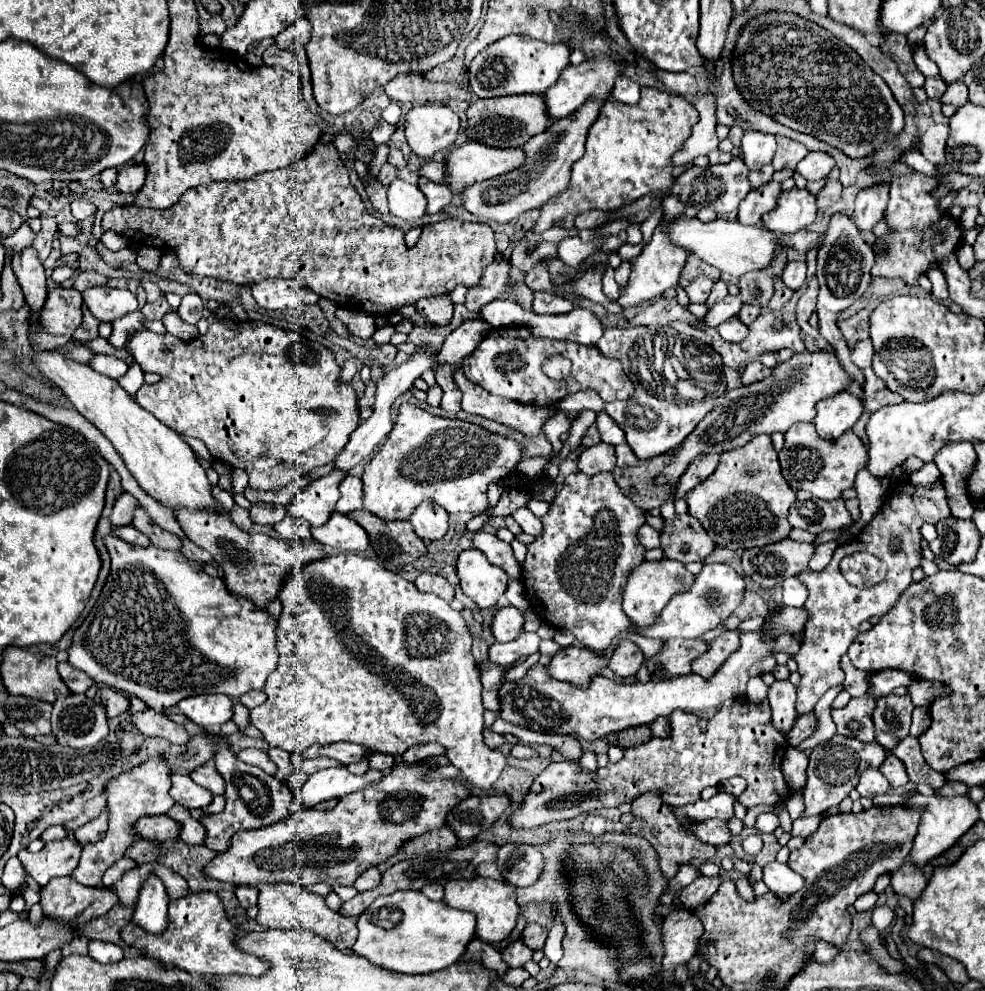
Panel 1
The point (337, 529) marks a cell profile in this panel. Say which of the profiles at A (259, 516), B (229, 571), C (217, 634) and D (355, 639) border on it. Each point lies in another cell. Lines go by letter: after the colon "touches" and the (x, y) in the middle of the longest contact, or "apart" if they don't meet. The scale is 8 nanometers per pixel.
A: apart
B: touches (320, 543)
C: apart
D: touches (348, 551)

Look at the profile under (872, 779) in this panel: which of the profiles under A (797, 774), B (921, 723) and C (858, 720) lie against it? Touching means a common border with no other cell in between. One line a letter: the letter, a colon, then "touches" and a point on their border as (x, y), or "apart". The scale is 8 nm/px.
A: apart
B: apart
C: apart

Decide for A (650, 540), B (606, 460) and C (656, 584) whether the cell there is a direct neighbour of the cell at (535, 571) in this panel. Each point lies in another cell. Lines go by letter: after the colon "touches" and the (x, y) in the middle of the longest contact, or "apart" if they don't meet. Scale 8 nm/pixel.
A: touches (637, 536)
B: touches (594, 474)
C: touches (623, 591)

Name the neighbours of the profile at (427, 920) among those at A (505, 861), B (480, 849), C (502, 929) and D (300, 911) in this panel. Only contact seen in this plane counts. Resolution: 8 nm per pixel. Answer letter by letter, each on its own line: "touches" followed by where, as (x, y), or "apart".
A: apart
B: touches (388, 894)
C: touches (463, 910)
D: touches (356, 935)

